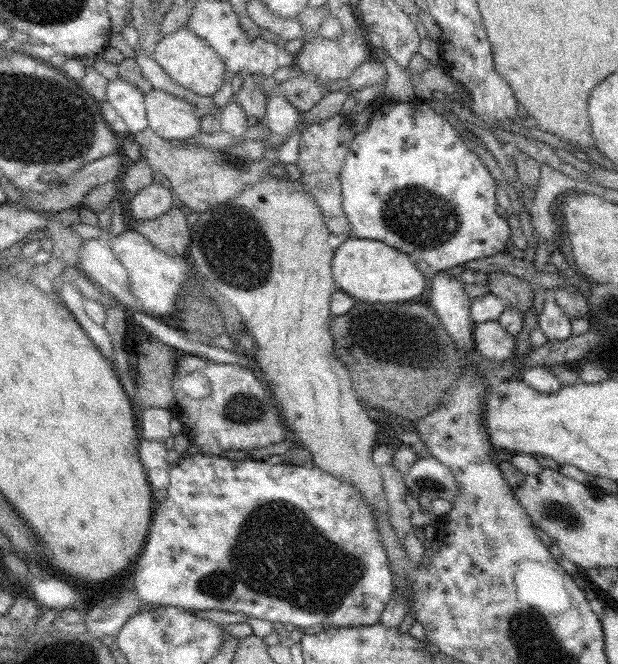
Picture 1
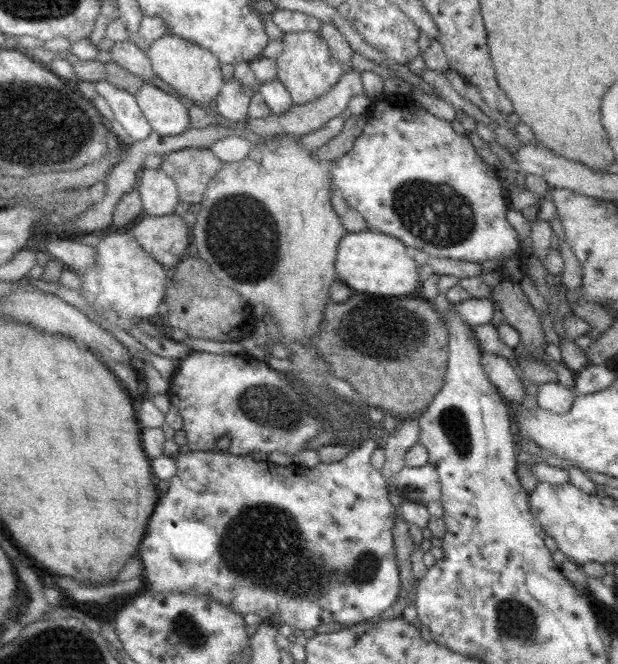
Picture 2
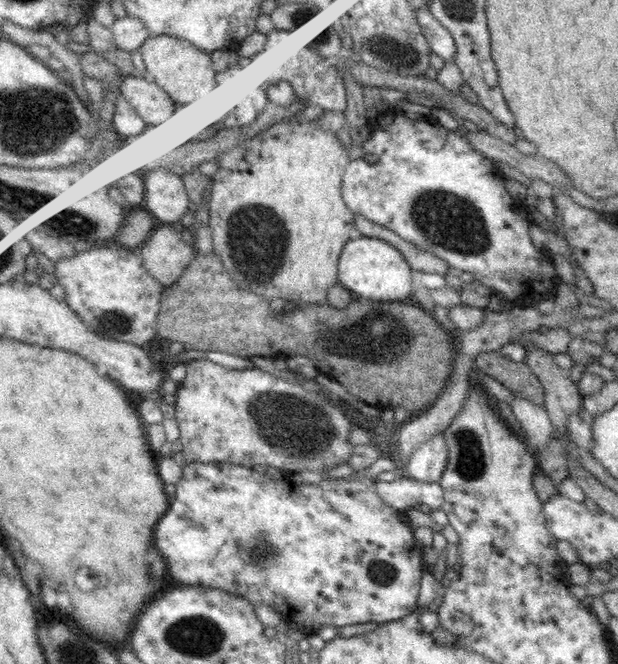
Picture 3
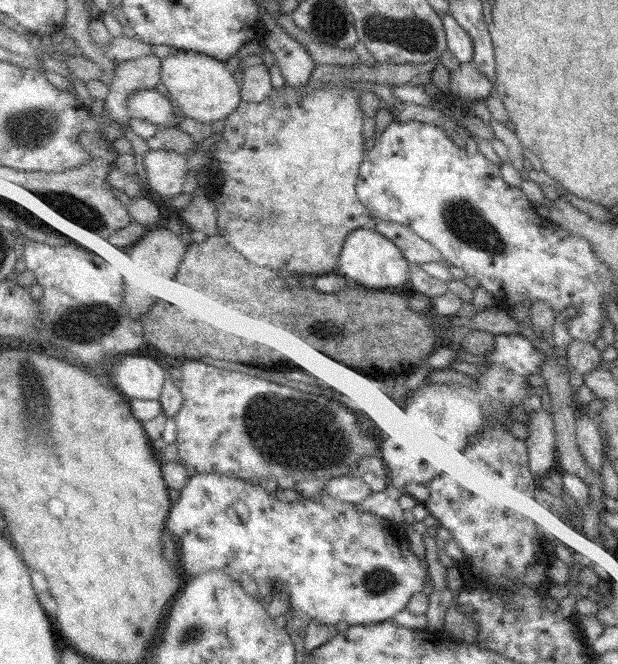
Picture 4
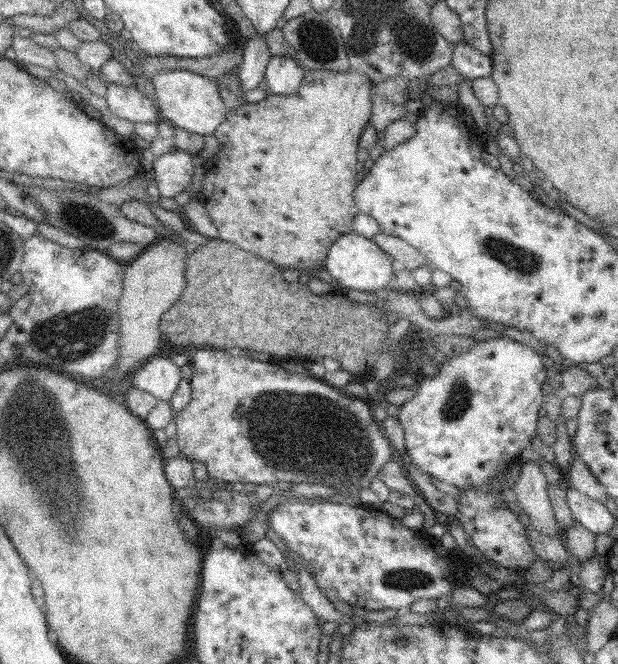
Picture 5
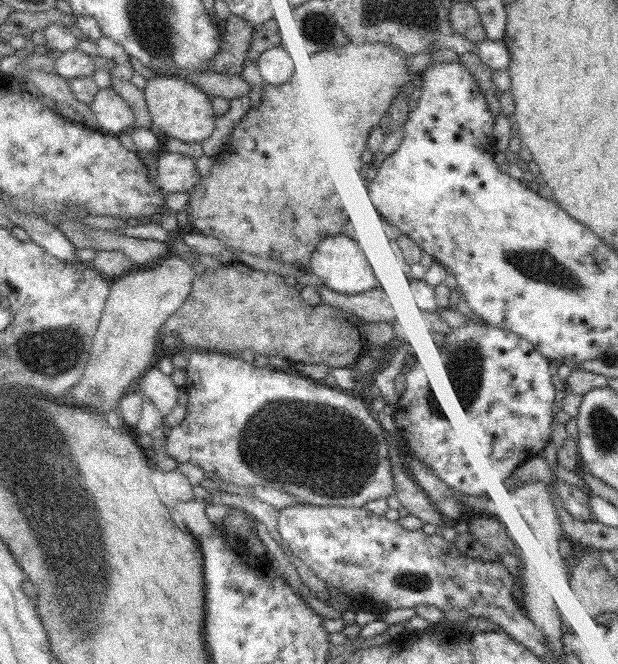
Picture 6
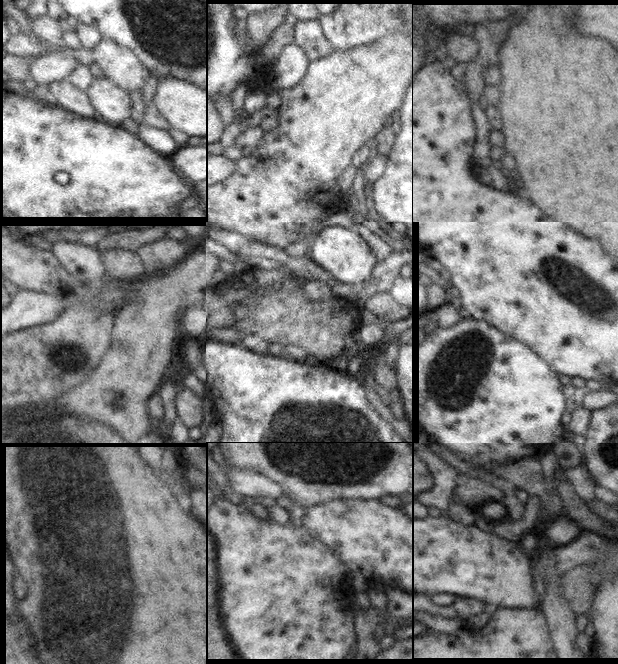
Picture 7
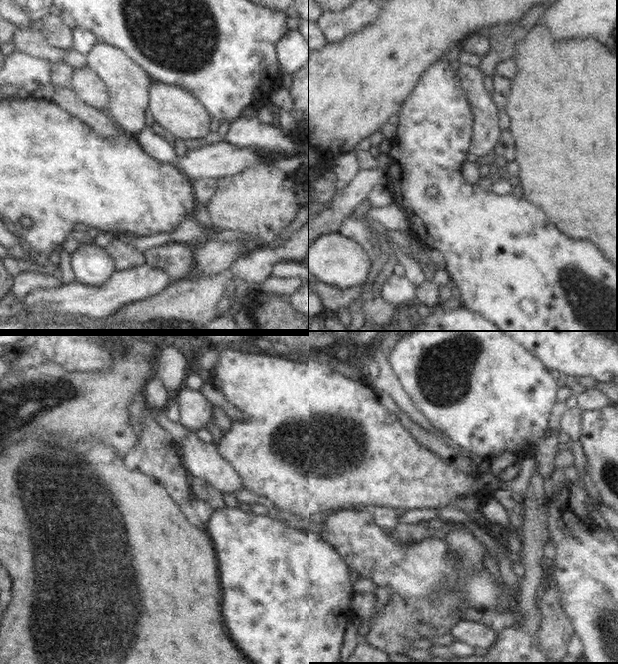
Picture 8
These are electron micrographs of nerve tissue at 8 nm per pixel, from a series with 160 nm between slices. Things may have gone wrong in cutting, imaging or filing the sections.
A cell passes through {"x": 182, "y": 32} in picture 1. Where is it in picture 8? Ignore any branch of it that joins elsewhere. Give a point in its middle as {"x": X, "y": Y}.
{"x": 175, "y": 109}

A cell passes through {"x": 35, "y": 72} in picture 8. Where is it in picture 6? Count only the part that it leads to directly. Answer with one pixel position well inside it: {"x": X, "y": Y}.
{"x": 75, "y": 63}

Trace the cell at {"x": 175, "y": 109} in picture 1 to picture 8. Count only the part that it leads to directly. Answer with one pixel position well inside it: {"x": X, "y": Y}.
{"x": 85, "y": 83}

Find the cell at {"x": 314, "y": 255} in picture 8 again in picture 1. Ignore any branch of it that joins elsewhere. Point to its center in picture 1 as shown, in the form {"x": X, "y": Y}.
{"x": 364, "y": 269}

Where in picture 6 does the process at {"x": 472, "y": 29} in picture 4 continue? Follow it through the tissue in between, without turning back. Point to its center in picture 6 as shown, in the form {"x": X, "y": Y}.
{"x": 492, "y": 12}

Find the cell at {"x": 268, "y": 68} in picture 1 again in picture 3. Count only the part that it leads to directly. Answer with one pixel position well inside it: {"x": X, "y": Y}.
{"x": 205, "y": 0}

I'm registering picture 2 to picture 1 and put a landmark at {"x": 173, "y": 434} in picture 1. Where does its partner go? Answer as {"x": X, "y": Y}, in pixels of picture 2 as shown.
{"x": 173, "y": 425}

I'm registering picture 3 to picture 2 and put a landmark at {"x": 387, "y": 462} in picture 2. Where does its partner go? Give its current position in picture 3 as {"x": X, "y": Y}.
{"x": 396, "y": 474}

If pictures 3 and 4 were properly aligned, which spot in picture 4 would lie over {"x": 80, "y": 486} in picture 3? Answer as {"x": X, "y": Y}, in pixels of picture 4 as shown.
{"x": 81, "y": 488}

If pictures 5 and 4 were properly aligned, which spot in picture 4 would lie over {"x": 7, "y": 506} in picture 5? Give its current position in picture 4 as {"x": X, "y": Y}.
{"x": 11, "y": 508}

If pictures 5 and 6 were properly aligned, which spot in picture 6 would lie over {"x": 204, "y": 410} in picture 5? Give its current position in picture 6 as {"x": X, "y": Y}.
{"x": 191, "y": 417}

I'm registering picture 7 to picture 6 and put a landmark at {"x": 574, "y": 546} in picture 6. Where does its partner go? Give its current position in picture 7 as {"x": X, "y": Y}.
{"x": 578, "y": 535}

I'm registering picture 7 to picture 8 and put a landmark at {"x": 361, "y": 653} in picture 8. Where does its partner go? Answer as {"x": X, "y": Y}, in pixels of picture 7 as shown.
{"x": 372, "y": 641}

